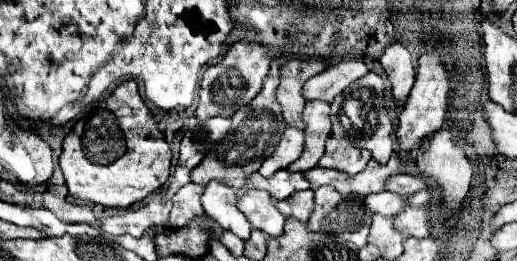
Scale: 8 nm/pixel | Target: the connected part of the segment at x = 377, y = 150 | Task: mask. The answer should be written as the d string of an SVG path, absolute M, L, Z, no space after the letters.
M378 113L378 127L371 134L373 139L368 142L368 150L372 153L372 158L378 159L380 164L385 165L393 153L393 141L391 134L394 130L394 124L391 119L382 113Z

